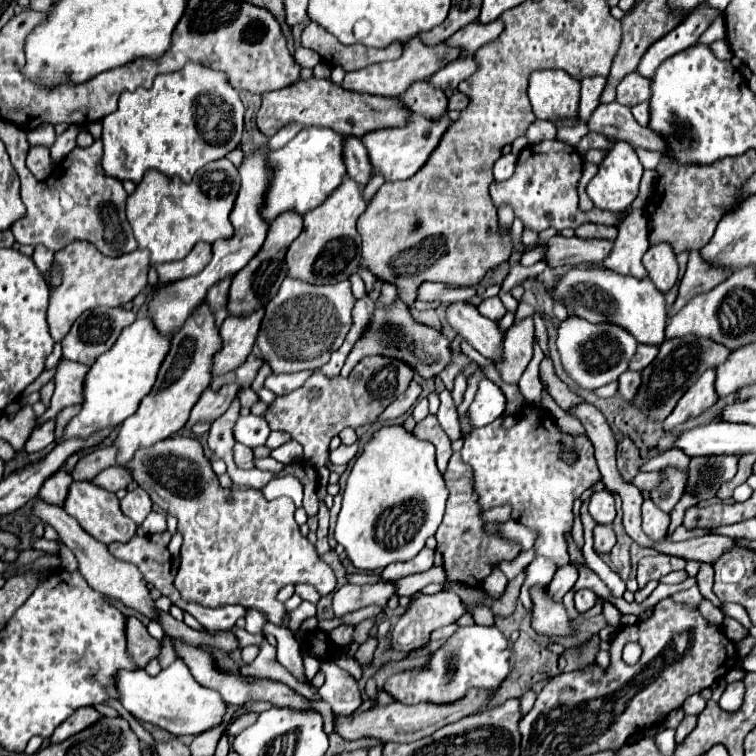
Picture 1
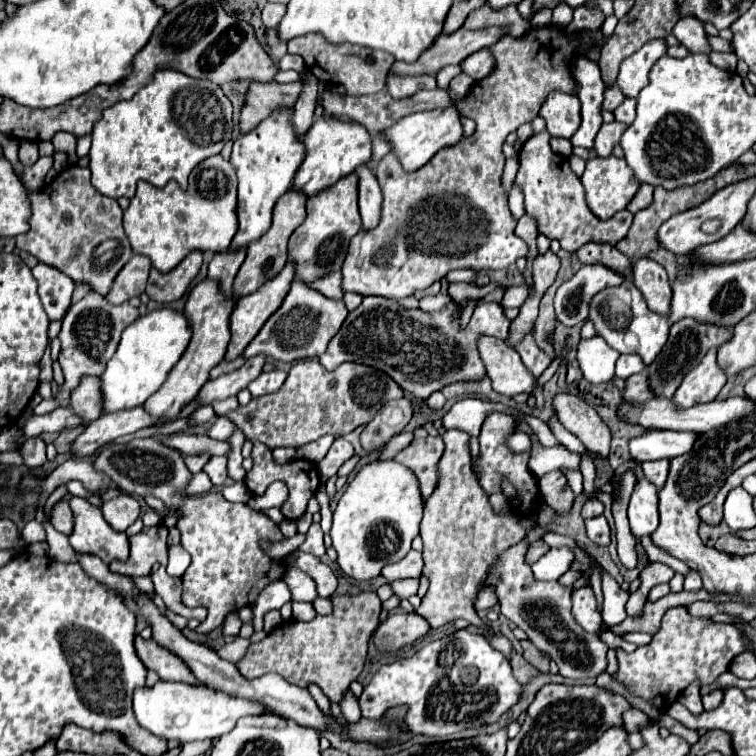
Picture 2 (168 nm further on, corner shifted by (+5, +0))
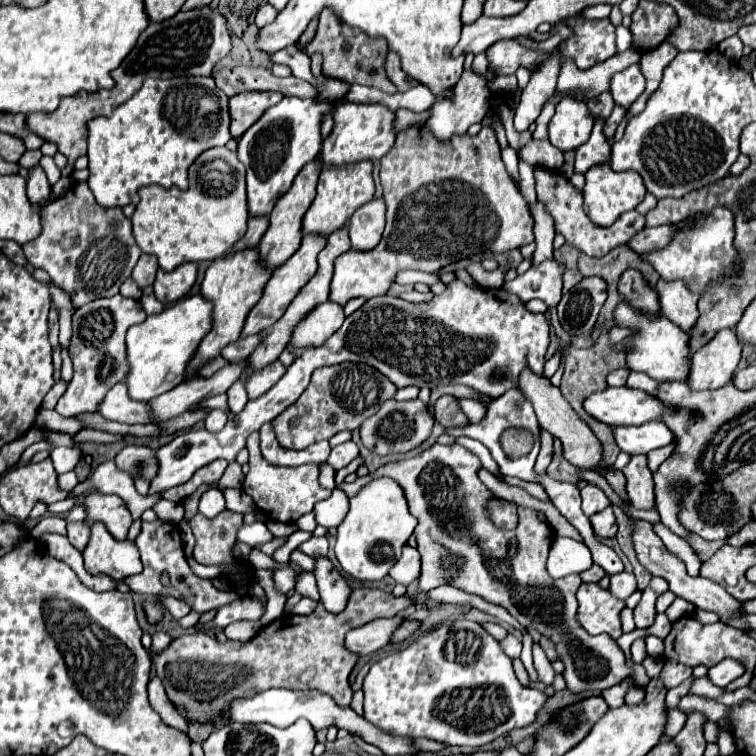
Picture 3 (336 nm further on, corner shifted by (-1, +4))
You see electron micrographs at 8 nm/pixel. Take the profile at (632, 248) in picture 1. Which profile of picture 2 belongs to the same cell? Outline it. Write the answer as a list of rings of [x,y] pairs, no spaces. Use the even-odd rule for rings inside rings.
[[[601,262],[581,266],[571,280],[559,286],[555,294],[557,320],[565,326],[581,324],[583,320],[587,320],[587,308],[593,294],[597,294],[597,290],[603,290],[605,286],[621,286],[623,282],[623,274],[611,270]]]

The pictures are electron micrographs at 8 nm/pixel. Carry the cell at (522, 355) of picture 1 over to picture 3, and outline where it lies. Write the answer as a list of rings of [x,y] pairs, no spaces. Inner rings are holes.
[[[415,124],[397,134],[397,142],[387,152],[381,164],[381,188],[383,200],[387,208],[387,226],[383,238],[375,250],[367,254],[355,254],[349,250],[347,254],[335,260],[335,274],[331,280],[329,300],[345,306],[351,298],[375,298],[389,290],[395,280],[395,274],[401,270],[421,270],[421,272],[437,272],[443,266],[457,262],[461,258],[469,258],[471,254],[481,254],[483,250],[491,252],[509,252],[513,248],[521,248],[523,244],[534,241],[531,216],[523,194],[517,184],[509,178],[503,160],[499,158],[499,144],[491,130],[481,128],[477,136],[451,136],[447,142],[439,142],[425,124]]]

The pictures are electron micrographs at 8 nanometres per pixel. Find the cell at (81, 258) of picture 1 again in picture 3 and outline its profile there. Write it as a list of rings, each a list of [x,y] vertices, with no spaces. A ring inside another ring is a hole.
[[[141,254],[137,266],[133,268],[133,274],[131,278],[141,286],[151,286],[155,282],[155,272],[157,272],[157,258],[155,256],[147,256],[147,254]]]

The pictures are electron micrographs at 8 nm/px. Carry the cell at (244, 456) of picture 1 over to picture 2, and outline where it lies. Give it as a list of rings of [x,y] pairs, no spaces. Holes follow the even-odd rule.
[[[211,456],[205,472],[211,476],[211,482],[215,486],[221,486],[227,480],[227,456]]]

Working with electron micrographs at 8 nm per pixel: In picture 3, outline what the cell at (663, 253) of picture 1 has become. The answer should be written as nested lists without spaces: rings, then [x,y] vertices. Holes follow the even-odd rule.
[[[659,280],[655,288],[659,292],[663,316],[675,322],[681,330],[689,332],[699,318],[697,312],[699,294],[691,292],[683,280],[673,280],[673,282]]]

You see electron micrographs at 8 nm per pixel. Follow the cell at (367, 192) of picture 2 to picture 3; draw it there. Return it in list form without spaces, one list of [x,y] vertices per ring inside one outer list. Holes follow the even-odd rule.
[[[371,200],[369,204],[363,204],[349,220],[351,248],[357,252],[373,250],[381,240],[383,226],[385,226],[383,200]]]

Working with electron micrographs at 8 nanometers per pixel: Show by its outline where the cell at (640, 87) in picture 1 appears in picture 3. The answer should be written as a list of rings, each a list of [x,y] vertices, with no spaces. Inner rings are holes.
[[[603,92],[603,94],[587,100],[589,114],[591,114],[595,120],[597,120],[597,118],[607,118],[607,114],[611,114],[613,106],[615,106],[615,104],[611,102],[611,94],[607,94],[607,92]]]

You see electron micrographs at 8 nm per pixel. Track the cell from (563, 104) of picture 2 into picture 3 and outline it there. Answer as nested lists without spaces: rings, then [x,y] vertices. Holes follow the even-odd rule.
[[[563,98],[557,108],[555,116],[549,122],[549,142],[559,148],[561,152],[577,150],[581,144],[587,142],[593,128],[593,118],[587,118],[587,104]]]

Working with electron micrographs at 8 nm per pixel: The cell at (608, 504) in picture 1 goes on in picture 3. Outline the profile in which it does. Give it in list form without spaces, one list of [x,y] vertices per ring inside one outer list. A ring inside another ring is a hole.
[[[587,484],[585,488],[581,488],[581,498],[583,498],[583,512],[585,512],[585,516],[593,516],[595,512],[601,512],[607,506],[611,506],[609,498],[597,486],[589,486]]]

